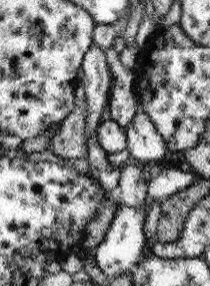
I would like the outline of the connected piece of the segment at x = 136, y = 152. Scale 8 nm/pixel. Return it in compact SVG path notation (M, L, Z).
M141 104L132 123L125 127L125 131L129 132L130 155L137 160L137 163L157 165L166 155L163 137L156 131L150 117L143 113Z

